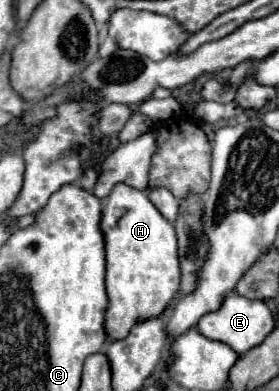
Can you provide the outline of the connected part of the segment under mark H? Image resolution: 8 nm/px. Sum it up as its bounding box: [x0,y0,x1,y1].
[101,184,181,340]

